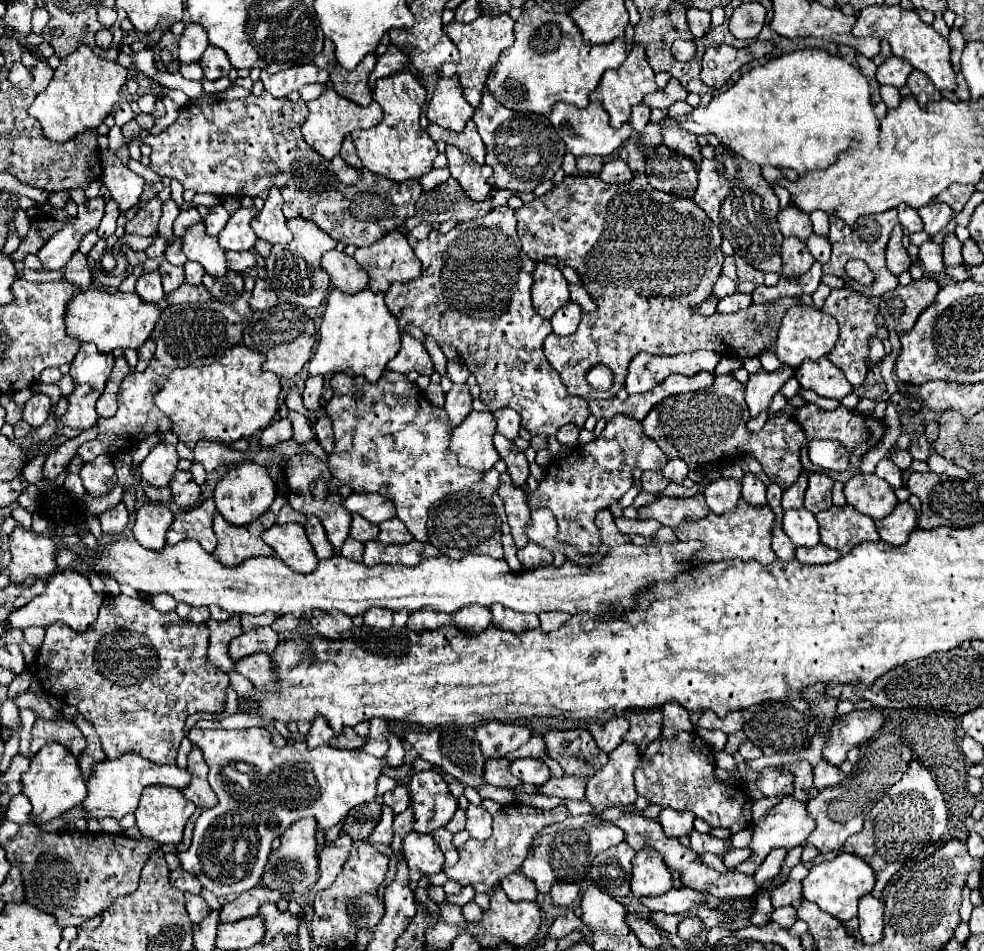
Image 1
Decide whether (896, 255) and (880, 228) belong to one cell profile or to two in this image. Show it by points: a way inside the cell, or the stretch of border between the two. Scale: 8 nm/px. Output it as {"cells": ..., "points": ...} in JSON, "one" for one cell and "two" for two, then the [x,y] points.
{"cells":"two","points":[[898,277],[891,274],[886,267],[886,247],[891,239],[893,228],[899,223]]}

